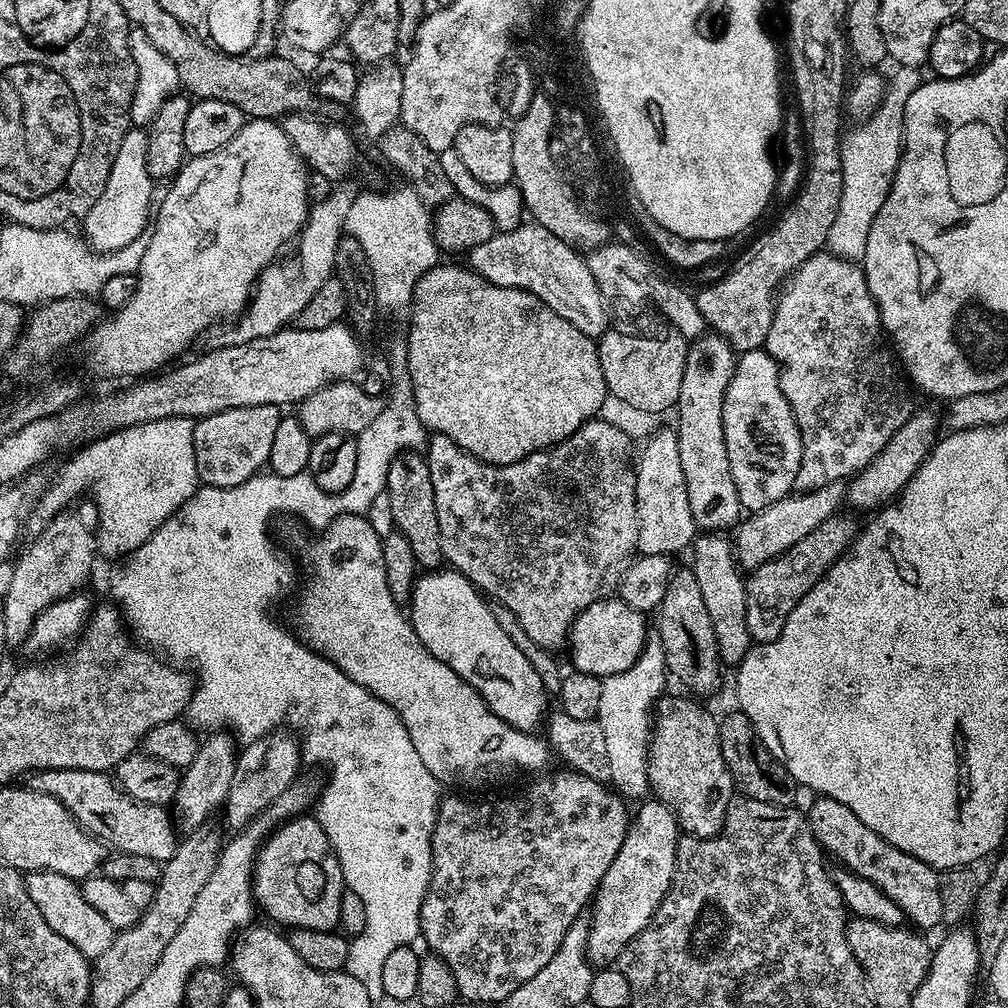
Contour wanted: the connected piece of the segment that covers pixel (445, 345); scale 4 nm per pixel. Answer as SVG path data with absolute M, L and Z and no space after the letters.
M437 263L414 286L410 313L412 325L408 328L406 339L408 342L408 369L410 382L414 390L414 402L418 410L418 418L424 423L429 433L450 438L464 452L469 452L487 464L509 464L518 462L535 452L542 452L545 448L552 448L566 438L570 438L587 420L601 415L600 407L604 400L609 399L606 378L602 378L602 362L598 358L597 341L591 336L582 334L578 326L566 322L546 302L542 302L533 292L524 292L521 288L507 288L494 286L489 280L483 280L477 272L467 266L455 268L452 264Z

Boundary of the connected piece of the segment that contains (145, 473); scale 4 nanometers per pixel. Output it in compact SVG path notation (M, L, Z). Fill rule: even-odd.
M175 416L162 418L154 422L142 422L138 426L120 428L101 436L71 453L72 460L64 464L56 485L40 500L40 512L44 518L51 518L61 508L73 503L87 488L96 484L94 503L100 512L100 527L98 529L98 548L101 553L115 558L129 556L138 546L142 546L201 487L198 466L194 462L194 420L190 416Z

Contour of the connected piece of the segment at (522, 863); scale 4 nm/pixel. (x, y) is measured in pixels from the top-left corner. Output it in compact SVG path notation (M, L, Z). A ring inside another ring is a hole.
M563 770L540 774L525 792L517 796L508 796L505 800L463 800L460 796L445 795L436 812L436 825L432 831L432 877L422 902L420 911L420 936L429 944L431 951L440 956L450 966L450 974L454 974L457 993L468 1000L481 1000L484 1004L503 1002L518 986L530 982L550 958L562 946L562 938L566 938L566 930L575 920L581 919L580 912L591 905L596 891L600 888L606 870L610 870L610 862L614 862L614 854L622 850L622 842L628 833L630 812L627 812L625 801L607 783L584 776L580 772Z

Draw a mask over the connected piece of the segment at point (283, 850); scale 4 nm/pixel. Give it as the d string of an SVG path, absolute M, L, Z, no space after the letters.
M301 814L285 820L265 839L256 853L256 864L252 868L252 894L255 903L269 916L276 926L285 924L285 929L305 928L319 932L331 932L340 923L342 894L346 890L342 866L326 838L326 830L317 822L315 815Z

